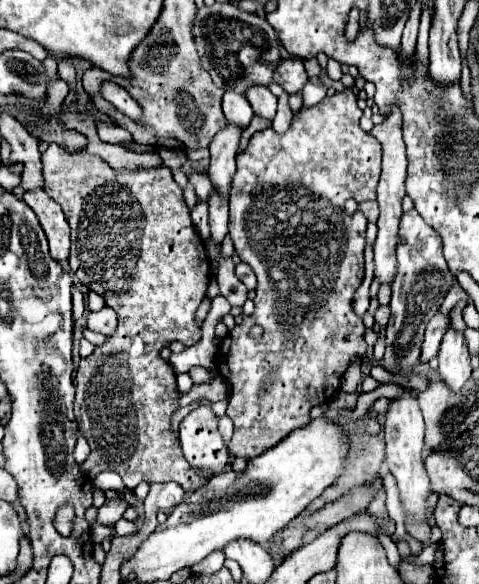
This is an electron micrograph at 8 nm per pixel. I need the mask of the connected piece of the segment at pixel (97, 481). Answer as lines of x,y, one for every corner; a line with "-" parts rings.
102,472
94,478
94,486
100,490
124,490
122,478
116,472

